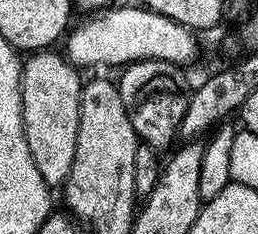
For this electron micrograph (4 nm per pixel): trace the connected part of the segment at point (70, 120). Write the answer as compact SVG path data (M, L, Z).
M54 50L35 51L23 61L22 122L25 139L32 152L33 163L41 178L52 188L65 182L76 152L76 132L79 131L80 96L83 81L79 69Z

